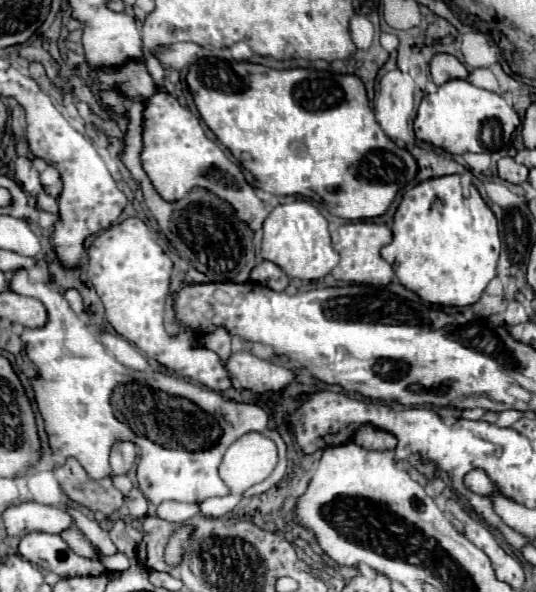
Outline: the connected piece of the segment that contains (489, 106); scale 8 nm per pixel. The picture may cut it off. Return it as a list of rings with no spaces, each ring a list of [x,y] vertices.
[[[448,80],[434,94],[422,98],[414,120],[414,132],[418,140],[444,148],[450,154],[494,152],[510,144],[510,136],[518,124],[518,114],[500,94],[476,88],[468,80]]]

